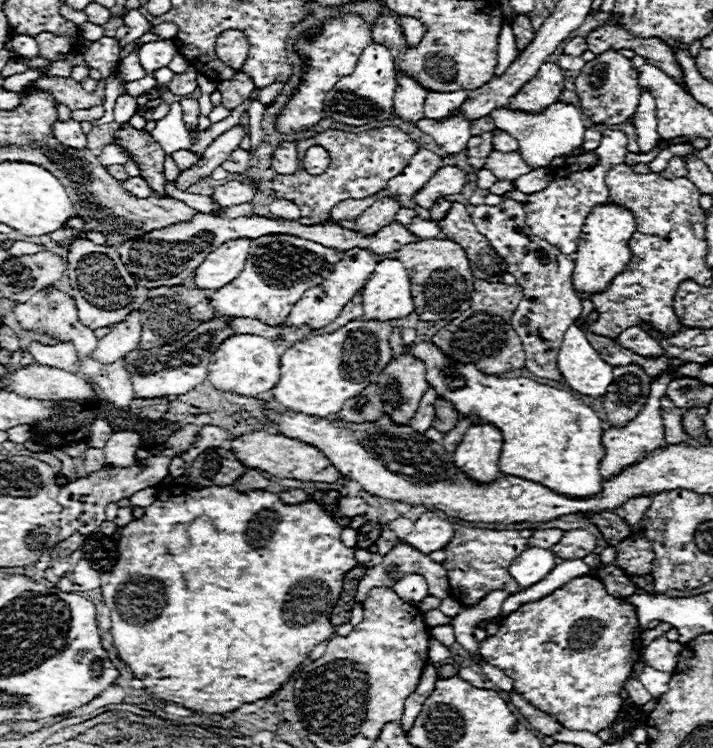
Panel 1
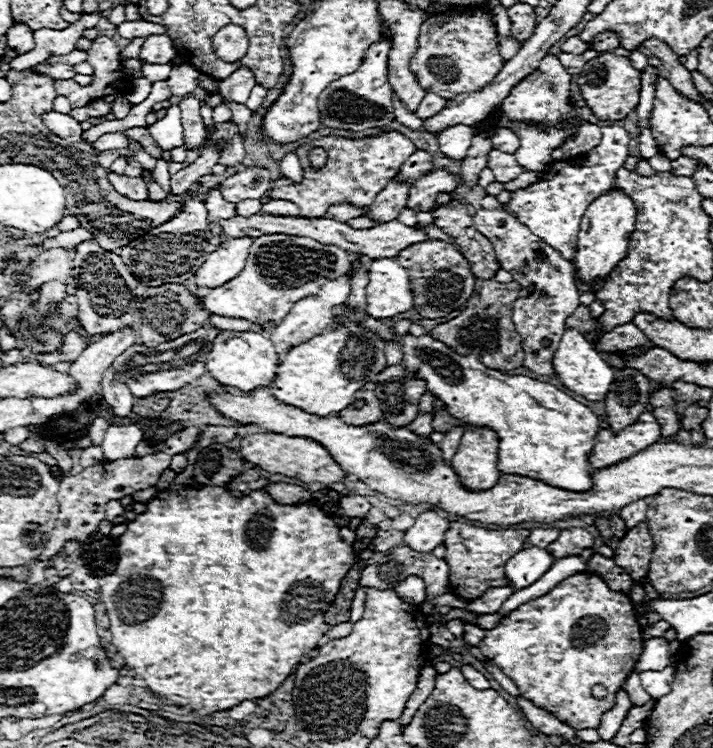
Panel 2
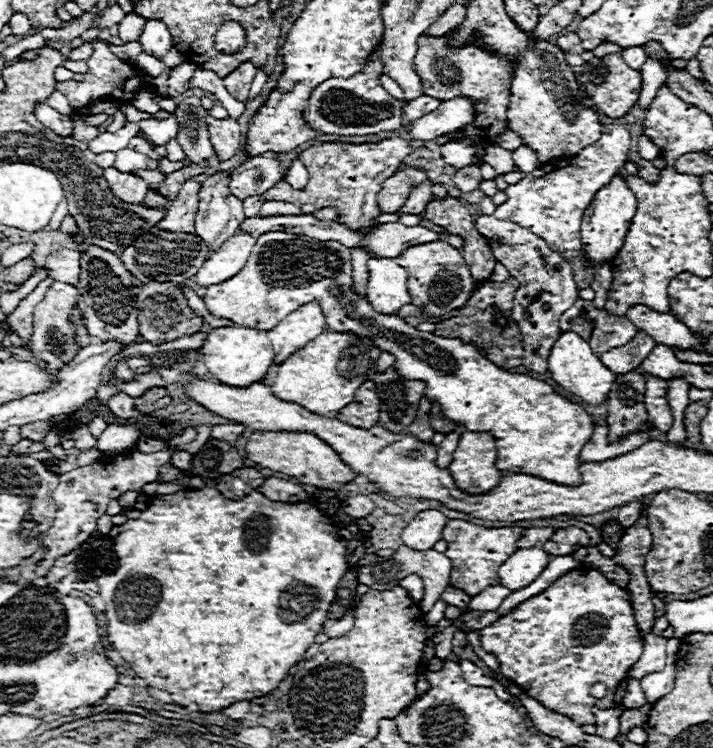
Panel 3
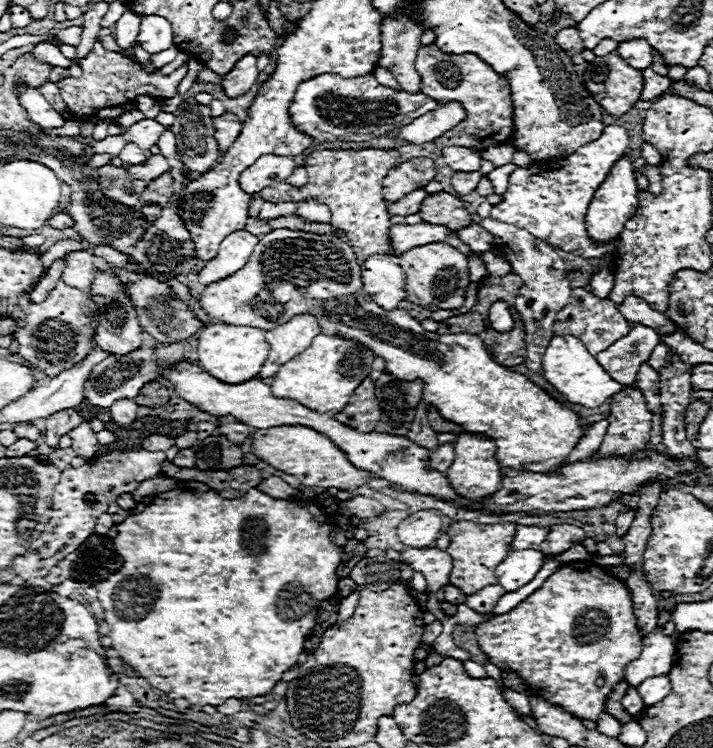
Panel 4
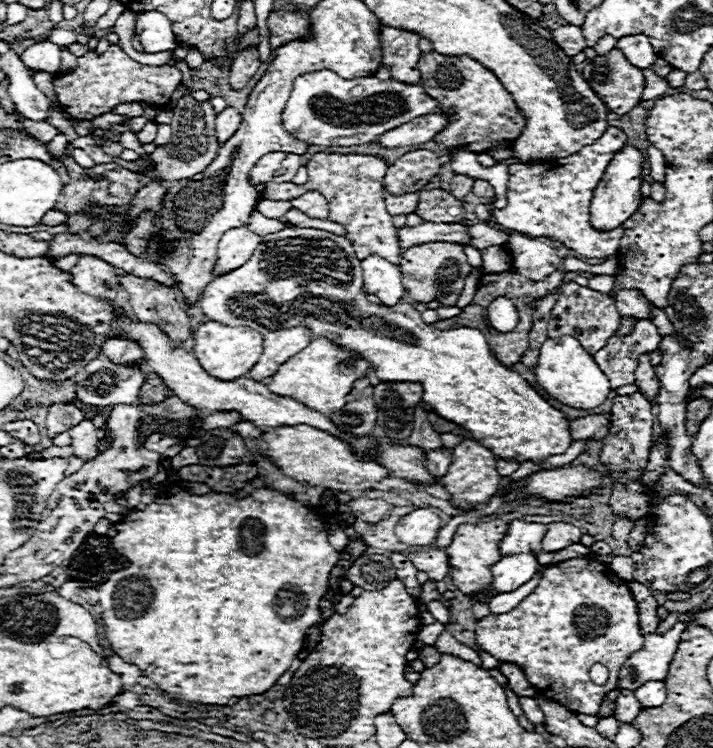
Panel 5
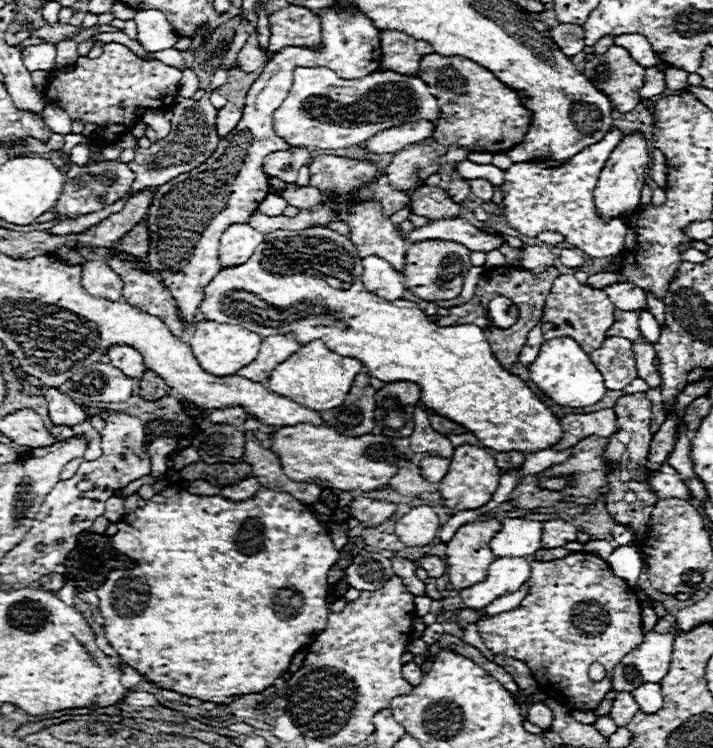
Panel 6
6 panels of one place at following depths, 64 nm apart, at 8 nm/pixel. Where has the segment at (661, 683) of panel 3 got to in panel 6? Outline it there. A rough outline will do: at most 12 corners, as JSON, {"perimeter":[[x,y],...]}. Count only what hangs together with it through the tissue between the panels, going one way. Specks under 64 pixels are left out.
{"perimeter":[[648,682],[632,690],[646,714],[662,708],[660,684]]}

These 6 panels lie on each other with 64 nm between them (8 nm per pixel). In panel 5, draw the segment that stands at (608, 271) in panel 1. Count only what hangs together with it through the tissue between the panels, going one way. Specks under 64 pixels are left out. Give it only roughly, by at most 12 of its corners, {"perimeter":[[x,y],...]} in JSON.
{"perimeter":[[626,144],[598,182],[590,220],[610,230],[640,202],[640,148]]}

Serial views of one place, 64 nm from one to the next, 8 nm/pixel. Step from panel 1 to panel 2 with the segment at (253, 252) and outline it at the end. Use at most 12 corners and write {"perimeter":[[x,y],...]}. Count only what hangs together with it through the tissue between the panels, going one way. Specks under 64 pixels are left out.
{"perimeter":[[302,236],[254,240],[210,314],[270,330],[346,276],[352,254]]}

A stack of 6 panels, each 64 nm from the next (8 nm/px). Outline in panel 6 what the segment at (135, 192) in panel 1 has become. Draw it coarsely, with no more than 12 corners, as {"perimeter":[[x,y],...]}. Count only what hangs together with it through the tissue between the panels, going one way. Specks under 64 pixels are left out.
{"perimeter":[[118,160],[72,166],[54,212],[78,218],[130,192]]}

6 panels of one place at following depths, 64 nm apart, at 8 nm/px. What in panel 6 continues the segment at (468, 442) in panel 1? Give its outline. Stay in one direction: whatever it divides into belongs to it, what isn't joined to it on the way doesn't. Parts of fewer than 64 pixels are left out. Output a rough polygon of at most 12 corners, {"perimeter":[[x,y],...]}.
{"perimeter":[[462,444],[438,484],[446,508],[488,504],[500,468],[480,446]]}

